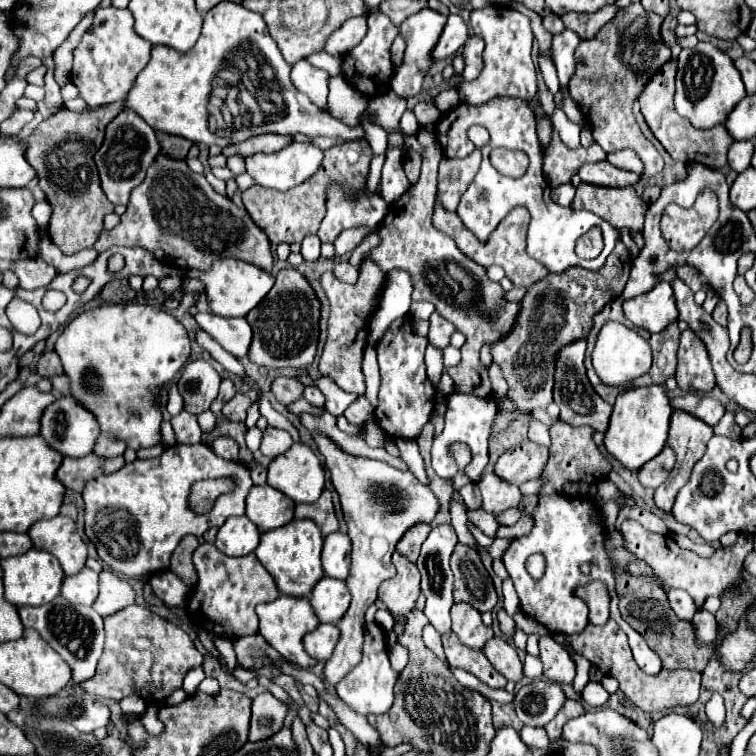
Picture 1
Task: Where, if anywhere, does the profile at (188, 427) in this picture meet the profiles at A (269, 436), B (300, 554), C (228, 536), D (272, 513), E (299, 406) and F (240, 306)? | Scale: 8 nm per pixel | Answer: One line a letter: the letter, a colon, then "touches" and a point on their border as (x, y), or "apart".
A: apart
B: apart
C: apart
D: apart
E: apart
F: apart

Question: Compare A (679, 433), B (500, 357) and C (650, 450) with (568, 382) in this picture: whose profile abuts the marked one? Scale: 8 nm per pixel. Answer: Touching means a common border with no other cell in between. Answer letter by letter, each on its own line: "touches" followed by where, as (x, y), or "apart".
A: apart
B: touches (554, 364)
C: touches (609, 418)

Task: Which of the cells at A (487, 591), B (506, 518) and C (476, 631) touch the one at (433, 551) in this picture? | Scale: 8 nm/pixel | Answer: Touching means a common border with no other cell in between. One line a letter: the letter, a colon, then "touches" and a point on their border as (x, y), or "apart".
A: touches (452, 573)
B: apart
C: touches (451, 617)

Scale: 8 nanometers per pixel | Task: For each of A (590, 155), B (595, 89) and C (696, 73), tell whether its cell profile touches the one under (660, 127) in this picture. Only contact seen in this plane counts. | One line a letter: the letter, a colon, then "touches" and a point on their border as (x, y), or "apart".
A: apart
B: touches (651, 76)
C: touches (683, 116)

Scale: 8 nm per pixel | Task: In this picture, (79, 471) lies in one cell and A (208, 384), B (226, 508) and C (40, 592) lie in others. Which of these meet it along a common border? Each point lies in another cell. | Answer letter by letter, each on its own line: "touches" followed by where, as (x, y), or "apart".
A: apart
B: touches (102, 475)
C: apart

